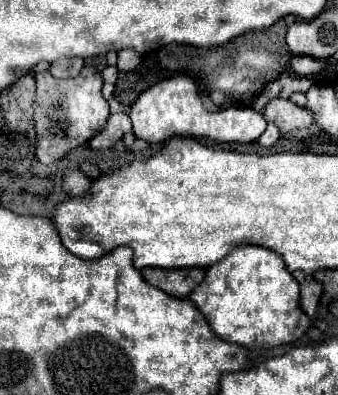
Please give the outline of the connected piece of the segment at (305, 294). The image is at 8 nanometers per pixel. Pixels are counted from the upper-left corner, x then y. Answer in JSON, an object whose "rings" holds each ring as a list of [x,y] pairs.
{"rings":[[[292,273],[294,279],[300,283],[300,305],[302,309],[314,319],[316,317],[316,307],[318,307],[318,299],[322,293],[322,285],[316,283],[310,275],[306,273]]]}

